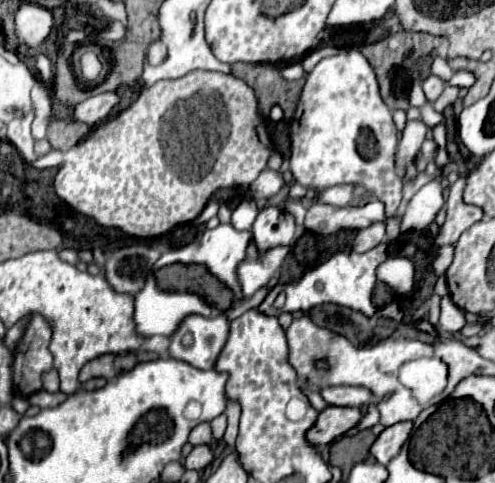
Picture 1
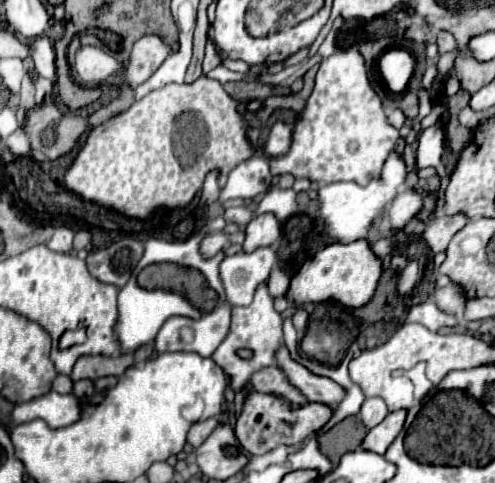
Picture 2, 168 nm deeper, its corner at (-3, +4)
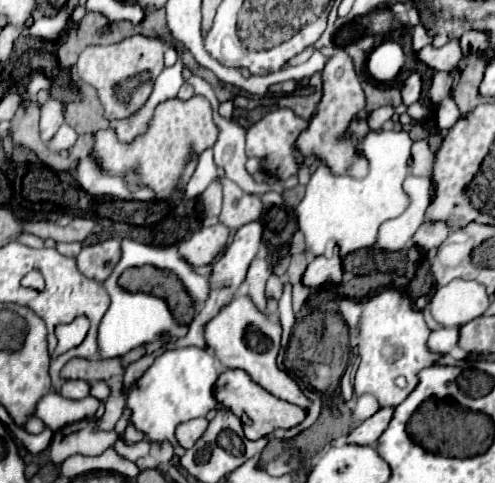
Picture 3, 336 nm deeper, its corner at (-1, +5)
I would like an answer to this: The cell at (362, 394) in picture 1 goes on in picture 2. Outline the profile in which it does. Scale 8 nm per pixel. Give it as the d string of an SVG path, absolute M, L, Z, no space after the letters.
M280 347L280 351L276 353L276 365L280 365L284 373L288 373L288 381L292 381L292 385L296 385L308 397L308 401L318 401L318 403L336 407L346 395L346 389L340 387L330 377L316 375L310 369L306 369L304 365L296 363L290 357L286 347Z

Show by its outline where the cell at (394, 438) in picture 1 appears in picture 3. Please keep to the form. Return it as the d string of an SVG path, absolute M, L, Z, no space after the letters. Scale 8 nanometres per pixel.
M380 408L374 416L366 418L364 422L360 422L350 434L348 434L348 444L366 444L366 446L374 446L378 436L386 430L386 424L390 422L390 416L394 414L392 408Z

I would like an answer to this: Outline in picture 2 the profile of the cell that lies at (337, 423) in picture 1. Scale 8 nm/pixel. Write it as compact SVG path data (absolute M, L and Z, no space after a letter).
M252 393L248 395L248 401L244 403L244 409L236 421L234 433L240 441L240 445L252 453L252 455L264 455L280 445L298 445L306 441L312 433L318 433L334 415L334 409L320 403L308 403L304 407L292 407L288 401L266 395L266 393Z

